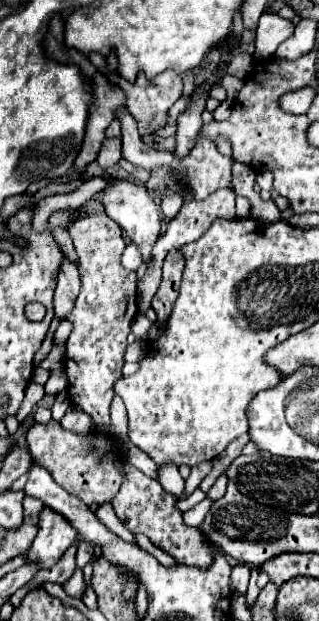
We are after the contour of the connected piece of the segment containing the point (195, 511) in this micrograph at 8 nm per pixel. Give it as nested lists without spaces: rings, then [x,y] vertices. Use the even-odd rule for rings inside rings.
[[[203,499],[201,503],[197,503],[195,507],[191,507],[189,511],[183,513],[183,523],[189,527],[199,527],[199,523],[203,523],[203,517],[207,515],[211,507],[211,499]]]

